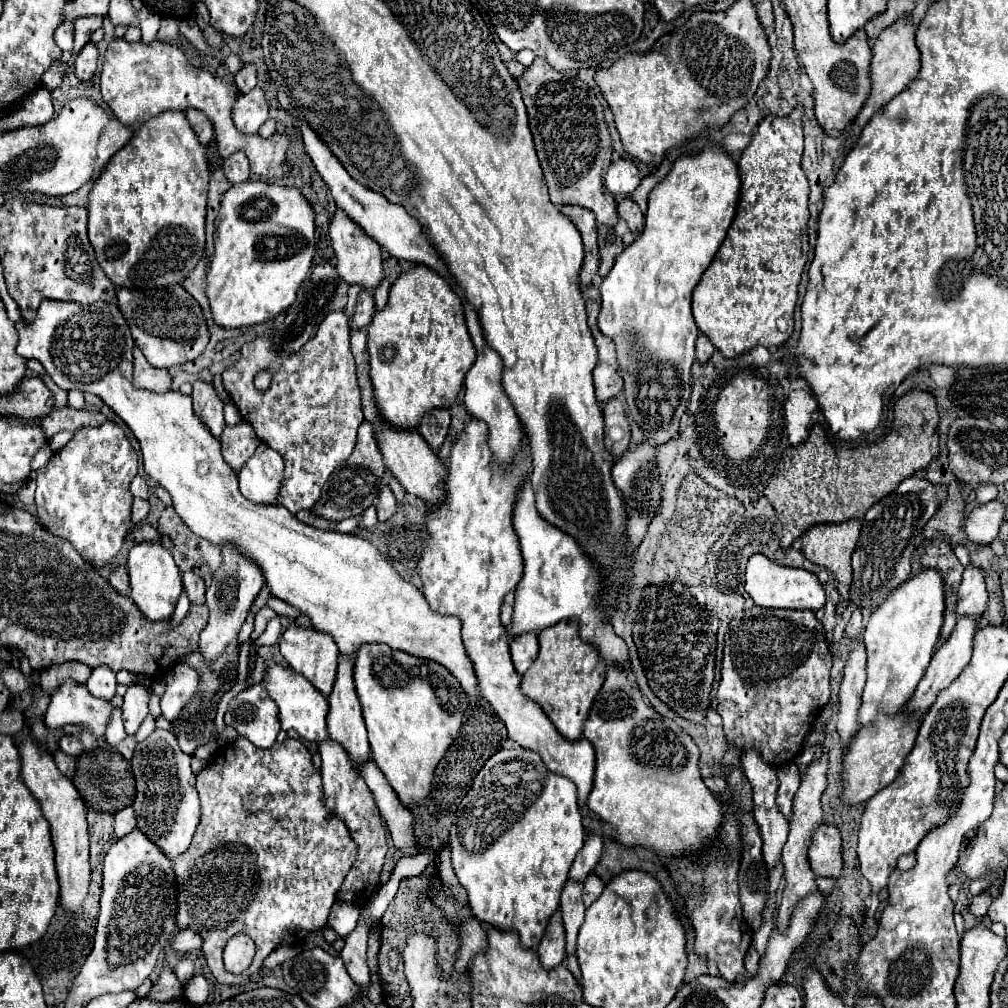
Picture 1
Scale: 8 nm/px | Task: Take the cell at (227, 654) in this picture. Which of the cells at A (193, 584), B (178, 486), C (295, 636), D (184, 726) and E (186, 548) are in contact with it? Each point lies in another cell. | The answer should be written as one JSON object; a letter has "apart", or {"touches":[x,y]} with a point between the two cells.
{"A":{"touches":[205,593]},"B":{"touches":[248,561]},"C":"apart","D":{"touches":[210,669]},"E":{"touches":[218,567]}}

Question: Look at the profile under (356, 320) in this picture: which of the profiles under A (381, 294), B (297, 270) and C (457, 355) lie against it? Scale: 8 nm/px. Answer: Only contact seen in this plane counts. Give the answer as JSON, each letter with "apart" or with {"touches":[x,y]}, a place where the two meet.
{"A":{"touches":[374,301]},"B":"apart","C":{"touches":[371,319]}}

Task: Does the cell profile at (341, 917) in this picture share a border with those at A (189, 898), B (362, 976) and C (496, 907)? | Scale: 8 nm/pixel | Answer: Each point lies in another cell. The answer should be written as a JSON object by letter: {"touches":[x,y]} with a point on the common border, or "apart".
{"A":{"touches":[329,911]},"B":{"touches":[355,925]},"C":"apart"}

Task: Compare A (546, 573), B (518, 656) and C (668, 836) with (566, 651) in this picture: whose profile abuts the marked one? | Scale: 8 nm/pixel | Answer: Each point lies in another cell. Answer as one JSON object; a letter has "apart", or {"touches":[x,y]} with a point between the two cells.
{"A":{"touches":[580,637]},"B":{"touches":[535,657]},"C":{"touches":[593,703]}}

